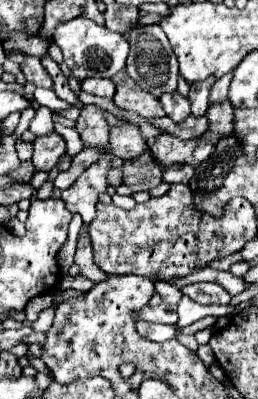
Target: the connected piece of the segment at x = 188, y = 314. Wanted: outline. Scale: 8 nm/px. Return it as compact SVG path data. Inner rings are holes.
M182 296L178 302L178 326L184 328L204 316L228 316L236 310L236 306L200 306L188 296Z

